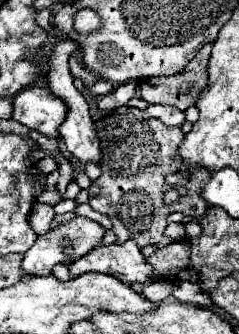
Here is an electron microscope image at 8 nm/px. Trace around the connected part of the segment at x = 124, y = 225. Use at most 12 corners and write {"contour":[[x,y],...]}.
{"contour":[[122,106],[96,120],[102,174],[88,204],[118,244],[158,244],[170,212],[206,214],[210,172],[186,168],[182,128]]}

